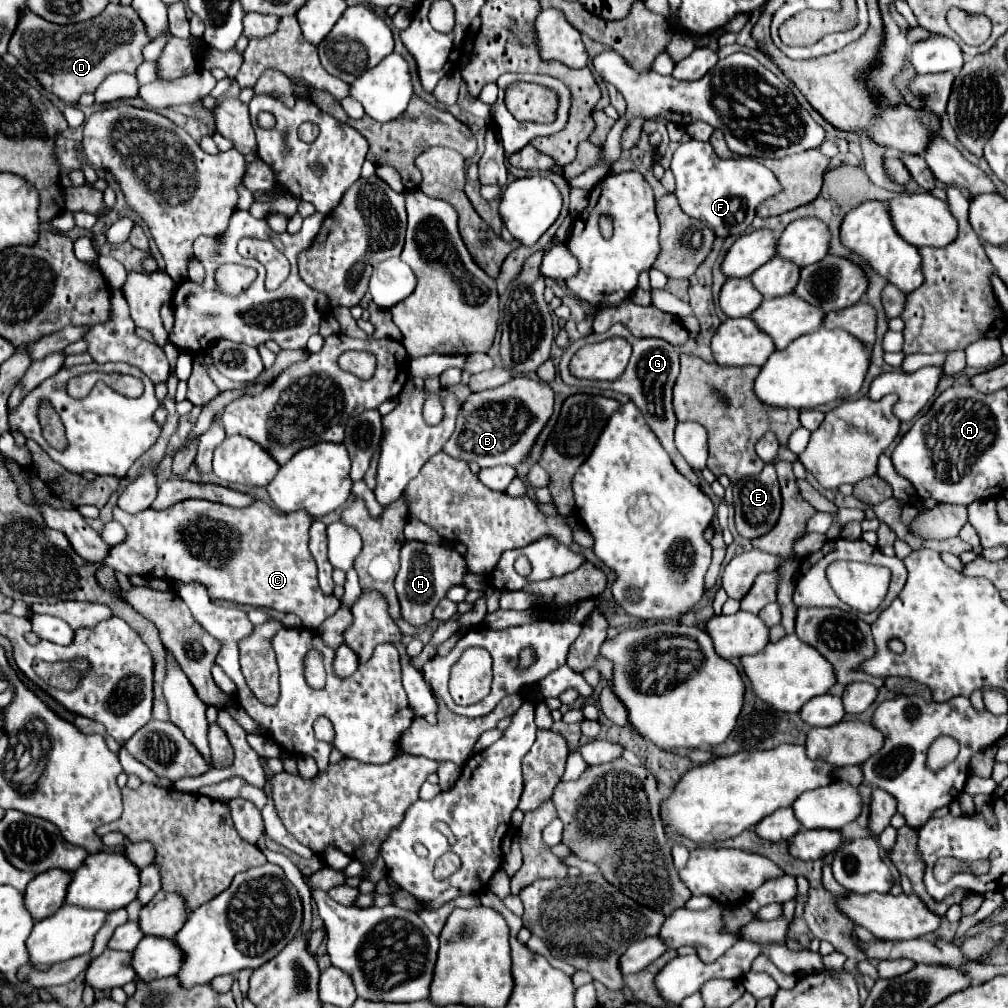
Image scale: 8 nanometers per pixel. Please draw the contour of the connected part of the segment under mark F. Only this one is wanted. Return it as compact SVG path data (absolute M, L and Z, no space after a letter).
M689 140L681 142L671 160L671 172L675 174L675 196L679 206L693 218L707 224L717 236L743 234L761 202L781 192L777 176L755 158L719 158L709 142Z

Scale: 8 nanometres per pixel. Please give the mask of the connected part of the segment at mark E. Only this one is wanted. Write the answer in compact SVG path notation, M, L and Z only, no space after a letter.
M767 464L757 476L747 476L735 482L733 486L733 500L735 500L735 524L737 532L745 538L757 538L767 534L781 512L781 494L779 494L779 484L777 484L777 474L775 466Z

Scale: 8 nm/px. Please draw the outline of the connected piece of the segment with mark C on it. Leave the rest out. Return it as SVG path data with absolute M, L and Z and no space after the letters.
M183 500L181 504L175 504L167 510L143 510L143 512L137 512L137 514L129 514L121 508L113 508L113 518L125 528L127 536L123 542L115 544L109 548L109 554L105 558L105 566L113 568L113 570L119 570L127 576L155 576L155 578L167 578L167 580L177 580L177 582L201 582L207 586L207 592L209 592L209 598L211 600L229 600L229 602L235 602L235 604L249 604L249 606L265 606L265 608L273 608L277 612L284 614L291 613L297 615L302 622L302 626L309 629L317 629L325 619L331 614L335 614L341 606L341 602L335 598L335 596L325 596L319 588L319 582L317 582L317 566L313 564L313 556L307 548L307 532L309 532L309 526L311 526L311 518L307 512L291 512L291 514L277 514L271 506L267 506L265 502L257 500L253 502L251 506L245 506L245 508L233 508L233 506L227 506L227 504L215 504L215 502L205 502L205 500Z

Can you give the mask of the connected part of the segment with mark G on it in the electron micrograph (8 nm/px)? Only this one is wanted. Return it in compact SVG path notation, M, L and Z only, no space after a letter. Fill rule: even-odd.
M616 323L612 326L607 333L589 334L581 340L575 340L561 356L561 362L559 362L559 374L563 378L563 382L567 386L591 386L591 388L601 388L601 390L615 390L615 392L621 392L621 394L627 394L629 400L633 404L637 404L637 408L643 412L647 424L651 426L651 430L657 434L657 438L661 440L663 448L667 450L667 454L671 456L673 464L681 470L683 476L687 476L691 482L699 484L697 480L697 474L691 470L691 466L685 462L685 458L677 452L675 444L673 444L673 430L675 430L675 412L673 412L673 406L671 406L671 388L679 376L679 352L675 346L671 346L669 342L661 340L661 338L637 338L631 334L631 330L622 323ZM613 336L625 336L631 346L633 346L633 356L631 356L631 362L627 366L627 370L623 372L621 378L617 378L615 382L595 382L595 380L581 380L581 378L575 378L569 374L569 360L571 360L571 354L575 354L583 344L589 344L589 342L602 342Z

